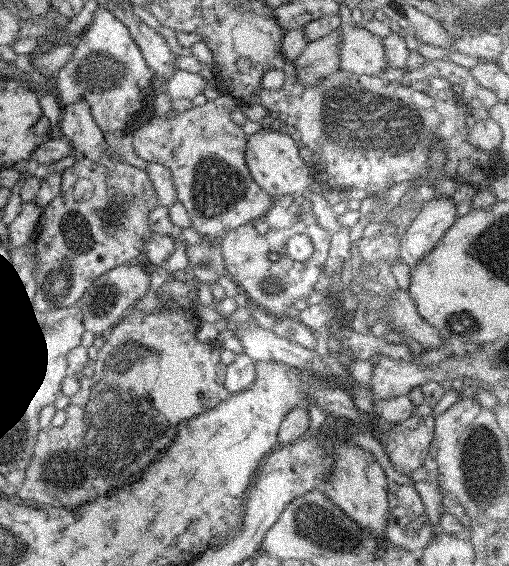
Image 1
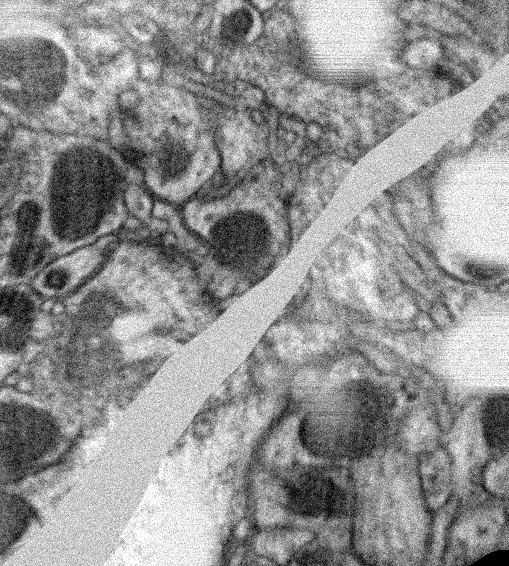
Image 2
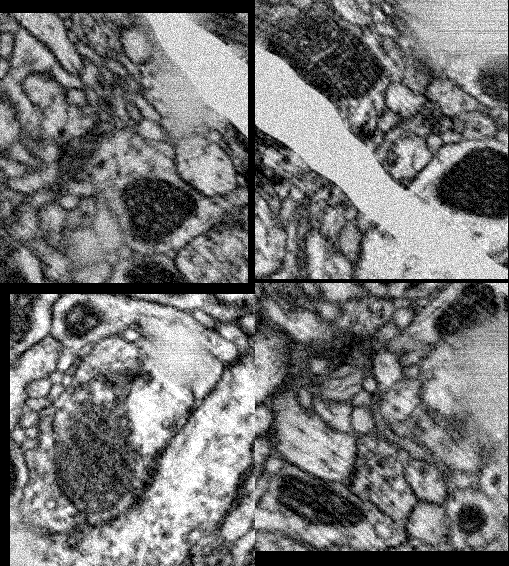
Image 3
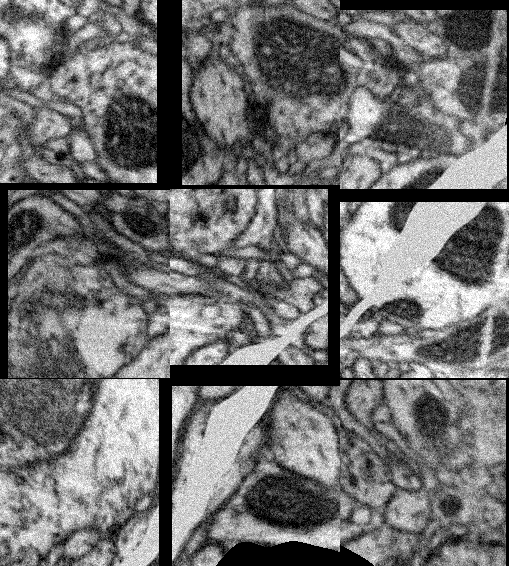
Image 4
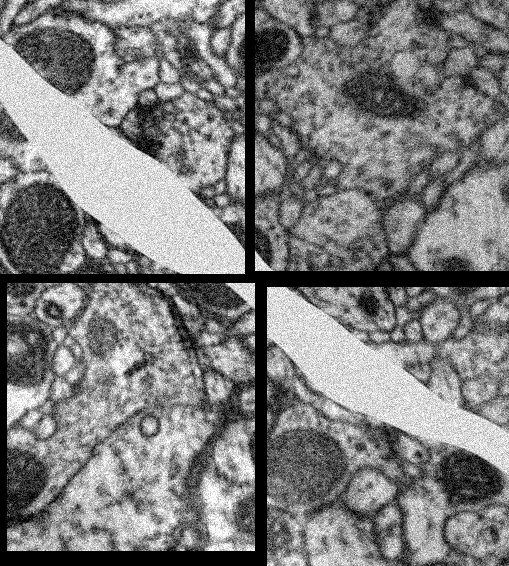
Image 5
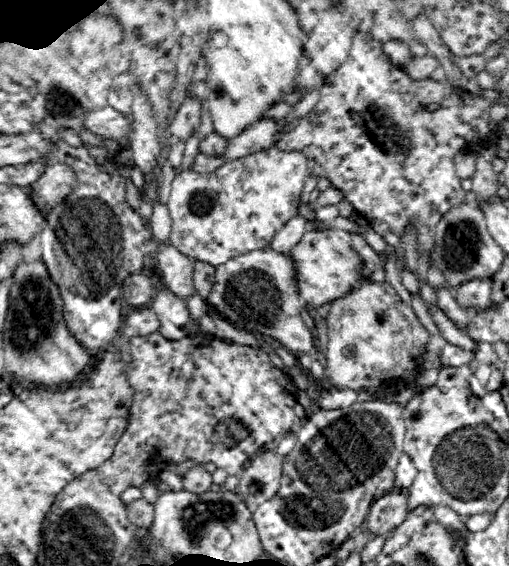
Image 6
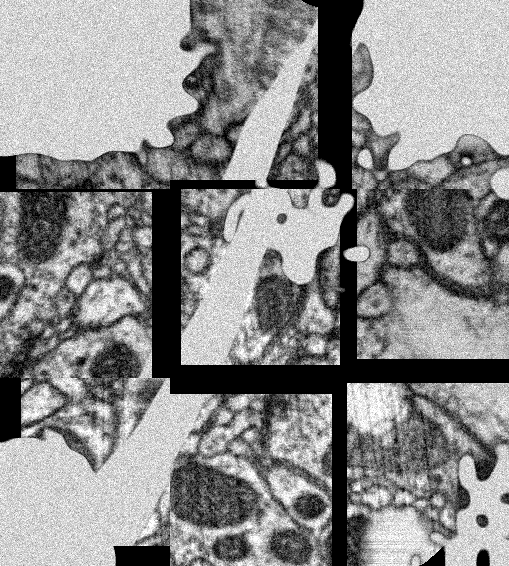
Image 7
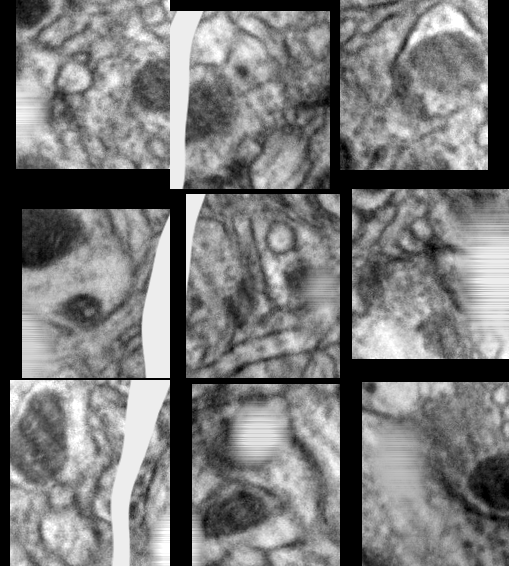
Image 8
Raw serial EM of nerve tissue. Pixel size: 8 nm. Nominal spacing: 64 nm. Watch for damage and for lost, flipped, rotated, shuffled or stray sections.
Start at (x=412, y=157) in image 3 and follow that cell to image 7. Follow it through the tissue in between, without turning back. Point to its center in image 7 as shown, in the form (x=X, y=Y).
(x=167, y=163)

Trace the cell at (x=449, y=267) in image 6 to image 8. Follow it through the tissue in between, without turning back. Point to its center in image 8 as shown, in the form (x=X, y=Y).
(x=248, y=63)

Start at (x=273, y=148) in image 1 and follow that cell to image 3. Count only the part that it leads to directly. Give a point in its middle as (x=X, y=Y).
(x=203, y=164)

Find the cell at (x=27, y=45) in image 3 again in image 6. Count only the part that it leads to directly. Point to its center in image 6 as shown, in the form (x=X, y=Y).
(x=460, y=444)

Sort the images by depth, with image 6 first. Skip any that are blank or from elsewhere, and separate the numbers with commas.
6, 5, 2, 7, 8, 1, 4, 3

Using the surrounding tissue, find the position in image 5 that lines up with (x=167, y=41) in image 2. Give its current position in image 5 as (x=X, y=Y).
(x=188, y=49)

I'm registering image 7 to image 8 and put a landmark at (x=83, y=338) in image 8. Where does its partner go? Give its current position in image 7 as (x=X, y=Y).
(x=230, y=80)

